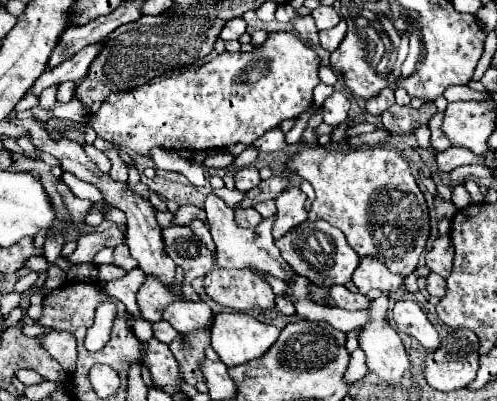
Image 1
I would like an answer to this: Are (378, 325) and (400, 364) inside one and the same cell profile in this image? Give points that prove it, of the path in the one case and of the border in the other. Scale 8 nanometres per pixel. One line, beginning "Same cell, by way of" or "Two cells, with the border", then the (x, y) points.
Same cell, by way of (380, 349)

